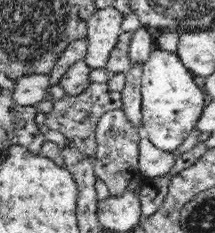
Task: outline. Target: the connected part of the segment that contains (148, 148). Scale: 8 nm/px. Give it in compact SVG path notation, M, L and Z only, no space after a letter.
M148 136L139 143L138 166L144 179L163 177L174 166L176 157L171 153L158 149L151 143Z

